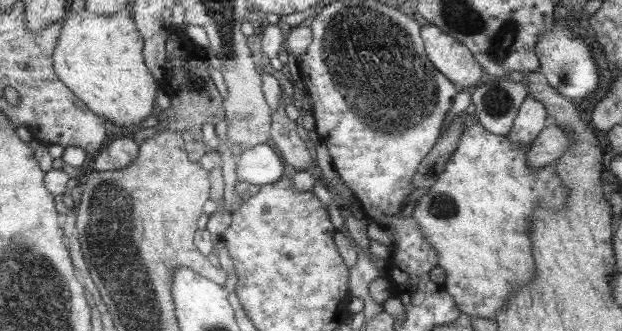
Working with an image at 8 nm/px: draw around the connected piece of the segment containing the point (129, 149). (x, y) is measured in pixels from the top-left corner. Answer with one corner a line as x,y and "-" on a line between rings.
130,138
112,140
108,146
99,151
93,162
93,169
99,172
125,168
136,158
138,146

